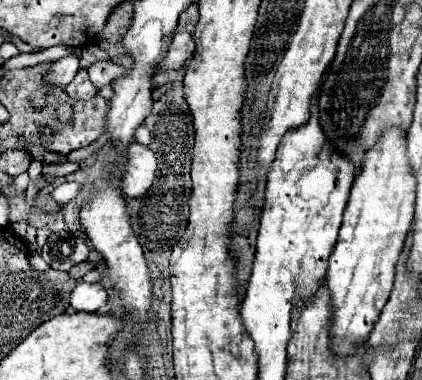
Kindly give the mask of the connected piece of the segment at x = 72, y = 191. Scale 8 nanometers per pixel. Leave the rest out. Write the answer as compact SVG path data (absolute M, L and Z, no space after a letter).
M63 182L63 184L55 186L55 190L51 192L51 198L55 202L59 202L59 204L65 204L65 202L69 202L69 200L75 198L77 190L79 190L79 184L77 182Z

